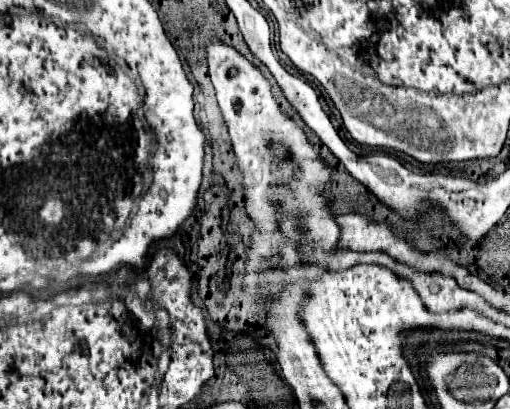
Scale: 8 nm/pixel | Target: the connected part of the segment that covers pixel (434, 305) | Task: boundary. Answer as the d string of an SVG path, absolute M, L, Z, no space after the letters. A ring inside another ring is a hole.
M409 268L405 280L413 280L413 288L417 288L417 294L421 296L425 308L429 308L431 312L477 308L477 312L489 316L489 304L479 294L459 288L453 278L441 274L419 274Z

